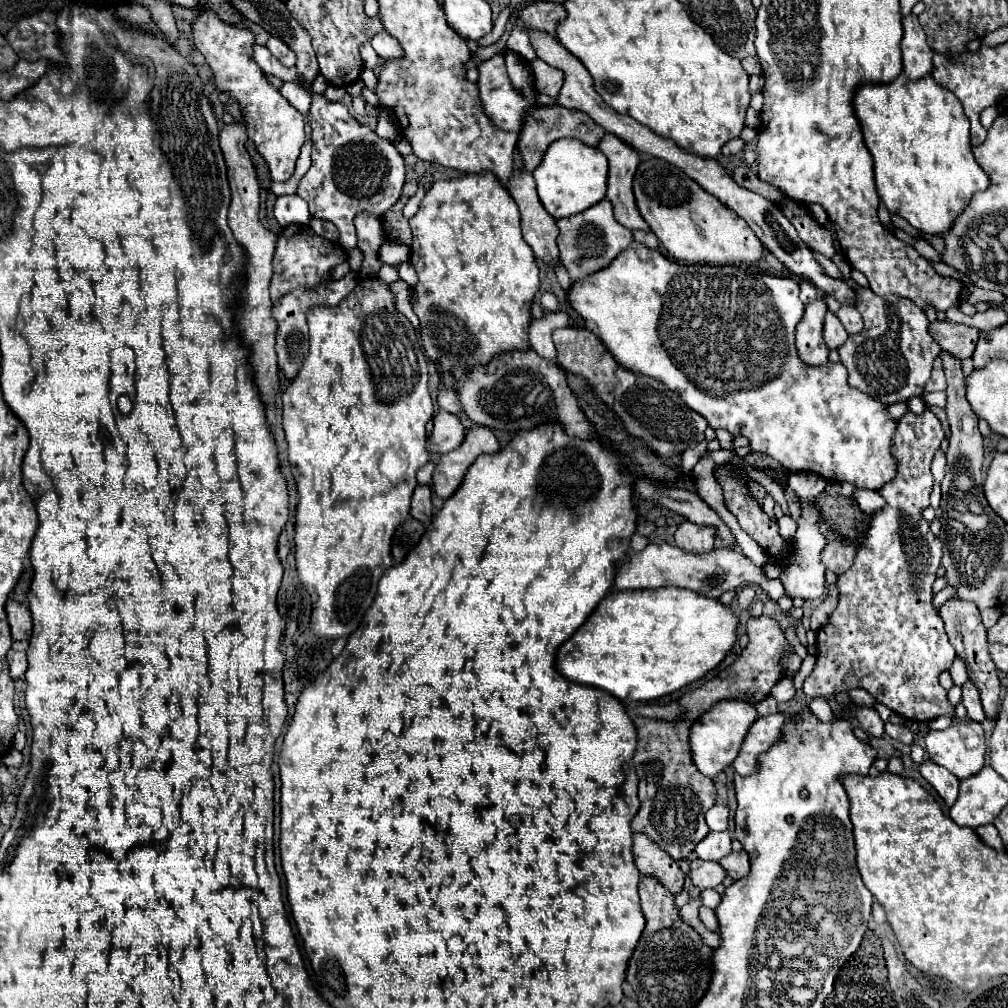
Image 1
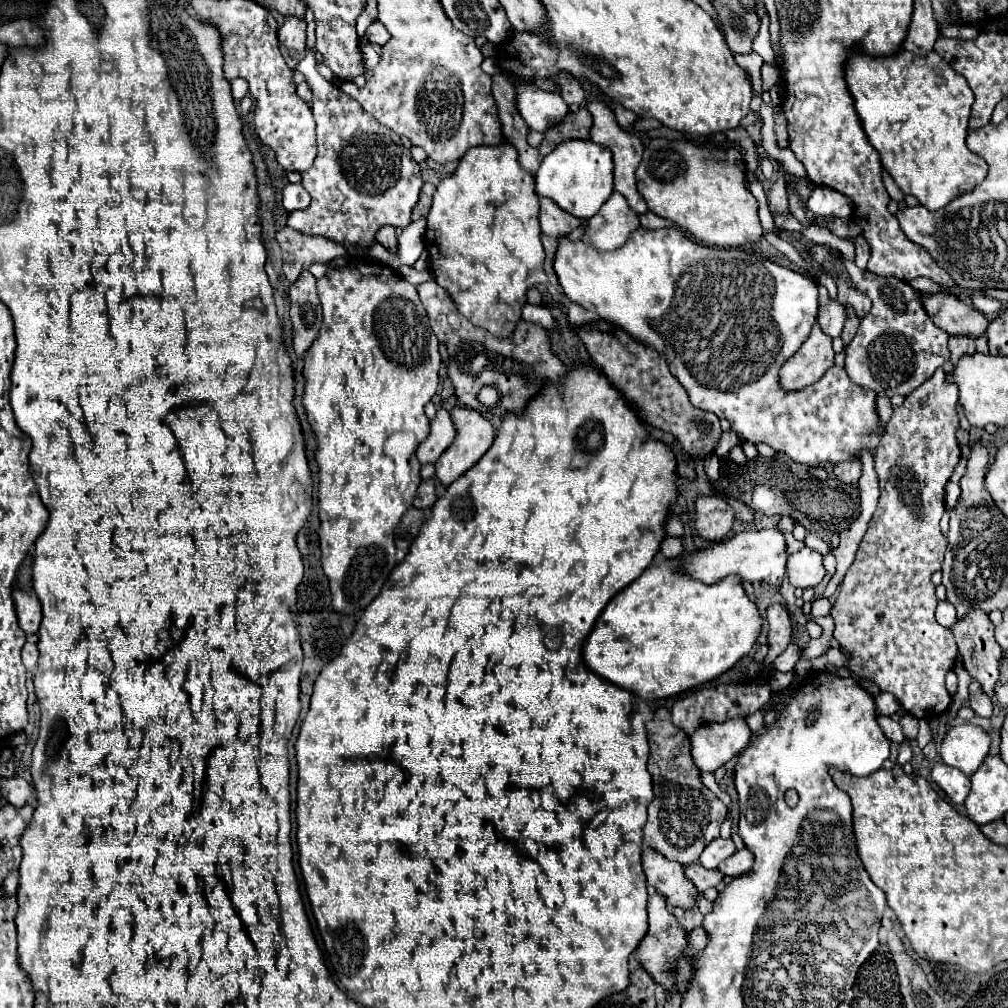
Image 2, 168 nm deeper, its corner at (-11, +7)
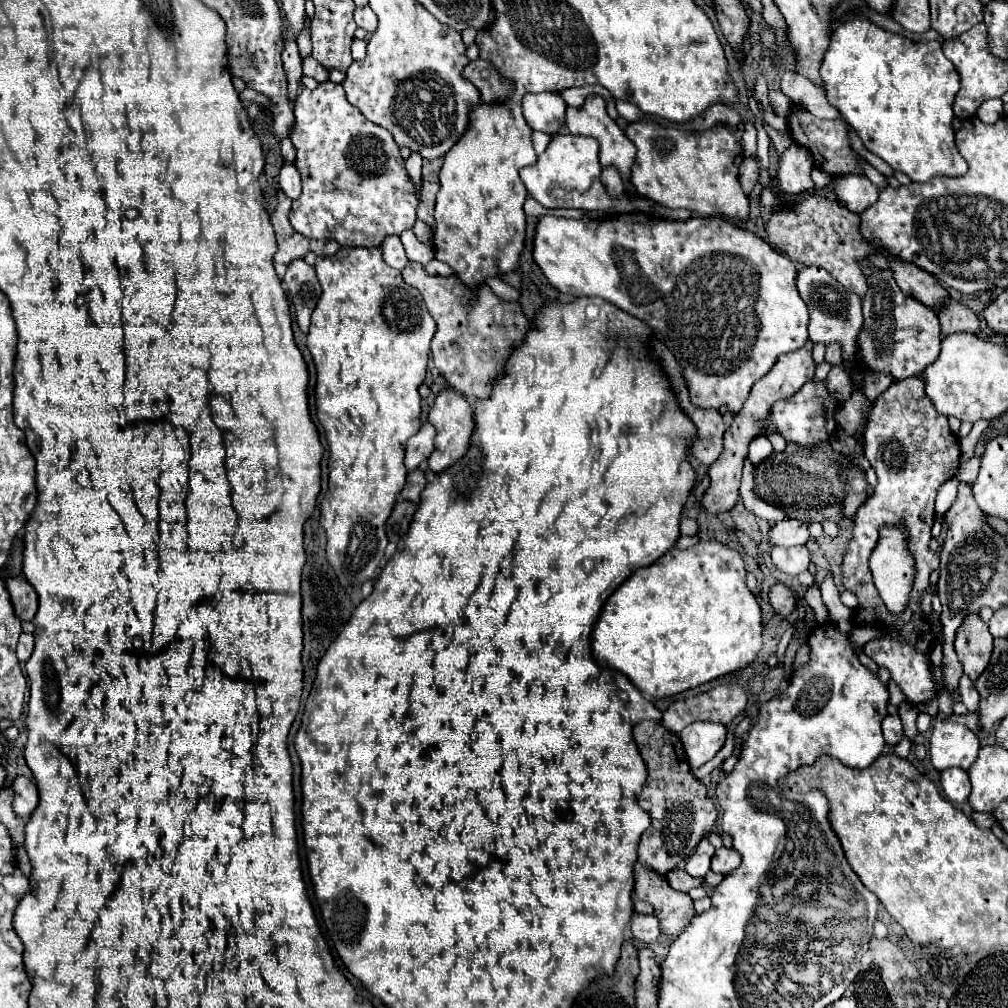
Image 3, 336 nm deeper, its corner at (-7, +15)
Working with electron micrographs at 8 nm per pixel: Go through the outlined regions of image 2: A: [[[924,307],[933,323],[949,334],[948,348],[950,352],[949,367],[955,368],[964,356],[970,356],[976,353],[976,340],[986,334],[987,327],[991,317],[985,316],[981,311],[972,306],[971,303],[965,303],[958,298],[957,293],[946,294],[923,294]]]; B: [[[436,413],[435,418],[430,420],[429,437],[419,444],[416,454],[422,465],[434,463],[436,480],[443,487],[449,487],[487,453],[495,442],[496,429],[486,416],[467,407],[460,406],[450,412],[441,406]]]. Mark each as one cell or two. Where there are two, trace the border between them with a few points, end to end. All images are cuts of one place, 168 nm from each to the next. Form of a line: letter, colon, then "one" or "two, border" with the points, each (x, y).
A: two, border (950, 336), (971, 336), (975, 340)
B: two, border (450, 412), (456, 429), (456, 436), (434, 463)

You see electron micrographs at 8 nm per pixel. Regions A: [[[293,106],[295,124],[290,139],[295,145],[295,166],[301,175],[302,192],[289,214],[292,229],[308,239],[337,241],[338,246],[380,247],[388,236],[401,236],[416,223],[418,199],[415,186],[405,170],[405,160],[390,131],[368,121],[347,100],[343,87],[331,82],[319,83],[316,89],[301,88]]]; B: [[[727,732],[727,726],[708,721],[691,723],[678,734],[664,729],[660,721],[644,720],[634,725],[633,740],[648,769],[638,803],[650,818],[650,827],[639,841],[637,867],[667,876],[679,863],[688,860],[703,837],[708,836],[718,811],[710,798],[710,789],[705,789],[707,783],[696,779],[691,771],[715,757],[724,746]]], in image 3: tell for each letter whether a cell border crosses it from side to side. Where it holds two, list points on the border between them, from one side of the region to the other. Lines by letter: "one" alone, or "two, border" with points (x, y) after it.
A: one
B: two, border (678, 734), (687, 764), (692, 769)

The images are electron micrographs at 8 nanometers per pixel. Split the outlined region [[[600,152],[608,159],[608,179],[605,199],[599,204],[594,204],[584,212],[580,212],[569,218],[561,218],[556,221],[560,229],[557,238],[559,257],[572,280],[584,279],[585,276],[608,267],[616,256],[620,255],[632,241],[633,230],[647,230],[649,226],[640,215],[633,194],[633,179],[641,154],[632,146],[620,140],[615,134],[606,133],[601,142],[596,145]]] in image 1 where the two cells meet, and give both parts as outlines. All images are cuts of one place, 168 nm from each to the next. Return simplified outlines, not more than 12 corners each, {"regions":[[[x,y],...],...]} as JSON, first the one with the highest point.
{"regions":[[[606,133],[596,145],[608,159],[605,199],[628,230],[647,230],[633,194],[641,154]],[[612,203],[556,221],[572,280],[608,267],[634,241]]]}

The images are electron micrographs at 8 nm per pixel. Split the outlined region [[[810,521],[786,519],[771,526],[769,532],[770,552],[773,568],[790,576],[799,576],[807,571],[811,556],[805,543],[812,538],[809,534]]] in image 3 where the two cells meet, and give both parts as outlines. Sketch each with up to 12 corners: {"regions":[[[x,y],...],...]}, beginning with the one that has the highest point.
{"regions":[[[786,519],[771,526],[769,546],[785,548],[812,538],[810,521]],[[805,544],[770,546],[773,568],[790,576],[807,571]]]}

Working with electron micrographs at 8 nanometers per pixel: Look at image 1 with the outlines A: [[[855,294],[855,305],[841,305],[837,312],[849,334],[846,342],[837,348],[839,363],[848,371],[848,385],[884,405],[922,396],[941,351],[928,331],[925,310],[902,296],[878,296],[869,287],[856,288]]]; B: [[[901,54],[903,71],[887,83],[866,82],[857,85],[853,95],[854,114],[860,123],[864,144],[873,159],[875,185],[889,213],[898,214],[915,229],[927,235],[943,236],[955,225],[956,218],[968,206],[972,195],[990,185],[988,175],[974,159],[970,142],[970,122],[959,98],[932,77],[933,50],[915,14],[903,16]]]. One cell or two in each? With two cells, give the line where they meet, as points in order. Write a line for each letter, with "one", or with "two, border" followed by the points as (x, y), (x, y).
A: two, border (855, 305), (861, 315), (863, 327), (859, 332), (849, 335)
B: two, border (904, 71), (904, 74), (909, 79), (917, 79), (927, 73), (930, 74)

